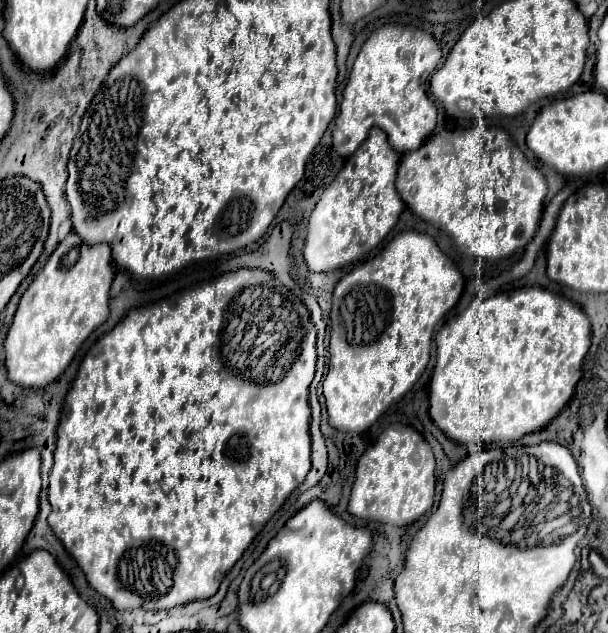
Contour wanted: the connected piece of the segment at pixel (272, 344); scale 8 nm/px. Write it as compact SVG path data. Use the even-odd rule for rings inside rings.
M240 268L236 272L230 274L222 274L217 278L196 286L175 293L171 297L167 297L153 304L134 308L126 314L124 320L120 320L110 332L106 332L86 354L86 358L82 360L76 380L72 382L70 392L66 394L66 402L62 408L62 416L60 416L60 424L58 424L58 440L56 440L56 450L54 450L54 468L50 472L50 488L48 488L48 498L52 504L52 512L48 516L48 522L56 534L56 538L62 540L62 544L66 546L66 550L76 558L78 566L84 570L84 576L88 580L88 584L100 592L102 596L106 596L108 600L112 600L114 608L118 610L134 610L134 608L144 608L144 610L166 610L166 608L174 608L180 604L188 604L192 600L204 600L216 594L222 578L226 576L226 572L230 572L230 568L240 560L240 556L244 554L244 550L252 544L252 540L256 538L256 534L264 528L264 524L276 514L276 510L286 502L286 498L304 482L306 474L310 472L310 430L308 430L308 422L310 422L310 404L308 404L308 388L310 382L314 380L314 366L316 366L316 328L310 322L310 312L304 306L304 302L294 296L286 286L282 286L270 272L264 270L250 270L250 268Z

